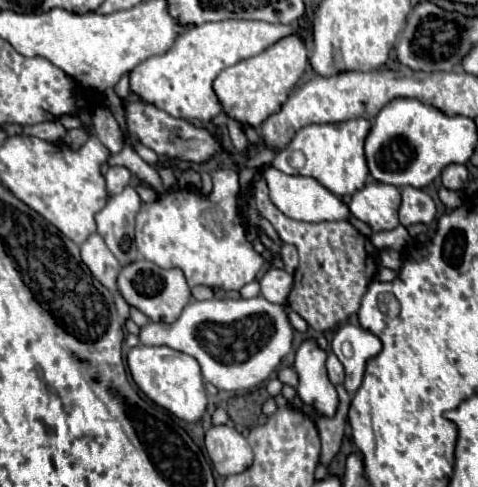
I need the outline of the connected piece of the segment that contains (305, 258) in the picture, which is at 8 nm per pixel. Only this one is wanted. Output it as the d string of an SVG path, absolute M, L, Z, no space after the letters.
M263 178L255 184L255 206L267 218L285 244L295 244L299 250L299 268L295 270L293 290L287 304L307 320L313 330L329 332L359 310L361 298L367 292L369 280L377 272L377 248L369 238L361 236L349 222L299 222L287 218L267 196Z

